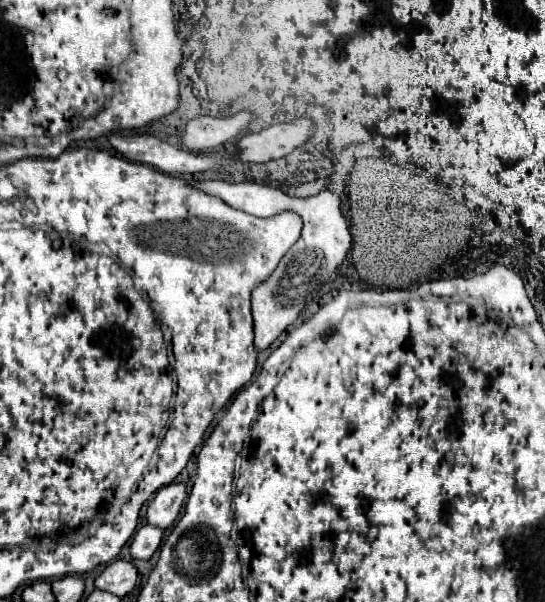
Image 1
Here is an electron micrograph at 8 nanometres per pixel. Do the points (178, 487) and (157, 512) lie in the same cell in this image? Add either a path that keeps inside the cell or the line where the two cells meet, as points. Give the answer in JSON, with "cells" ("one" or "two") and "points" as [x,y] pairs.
{"cells":"one","points":[[162,496]]}

